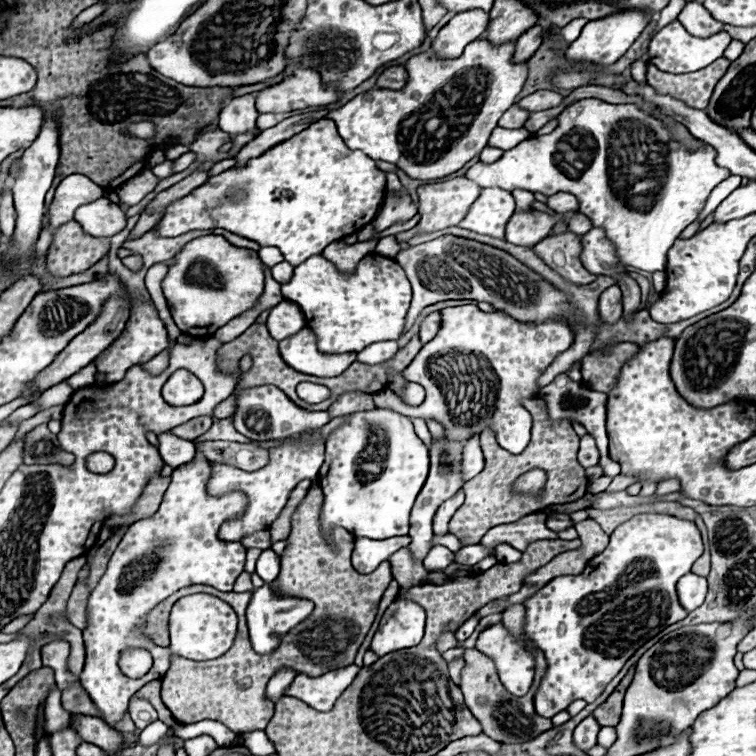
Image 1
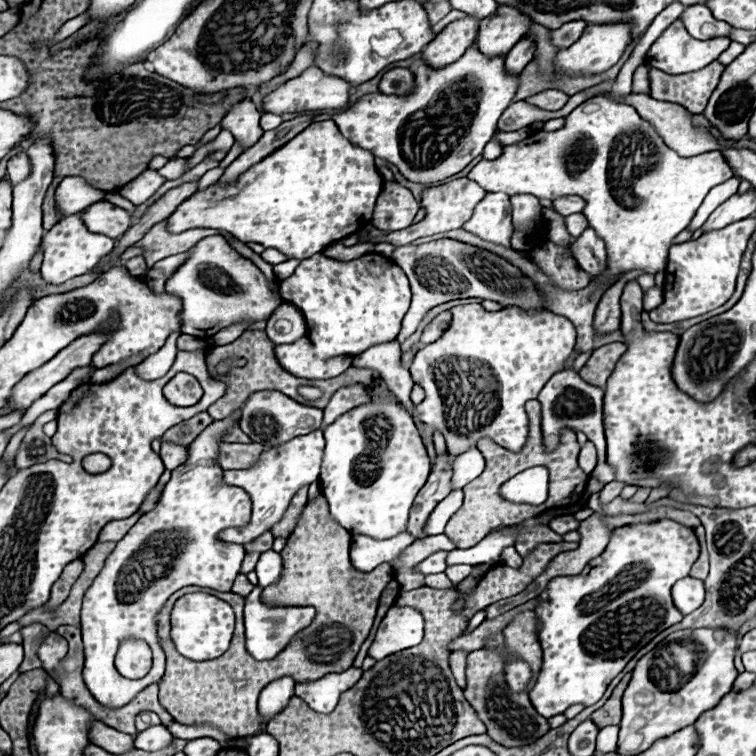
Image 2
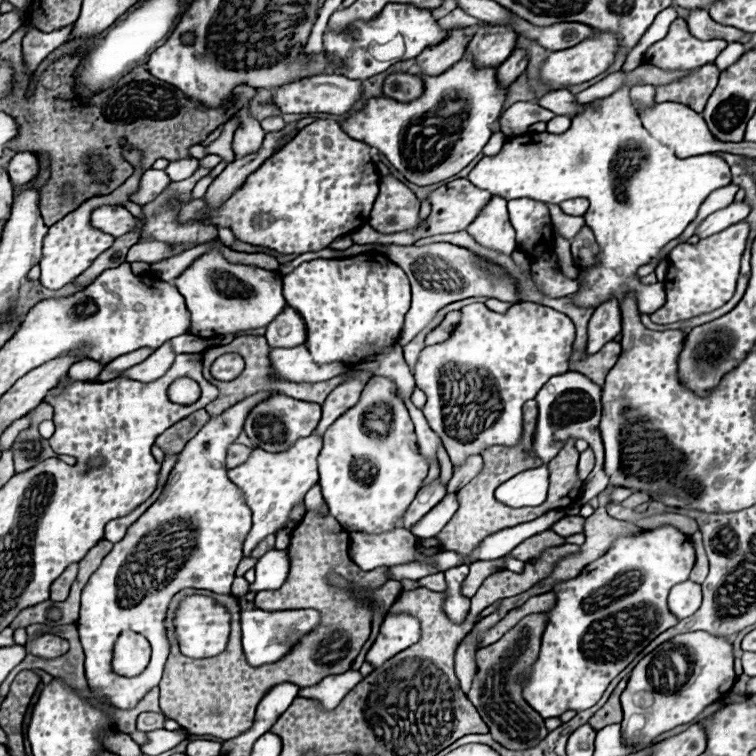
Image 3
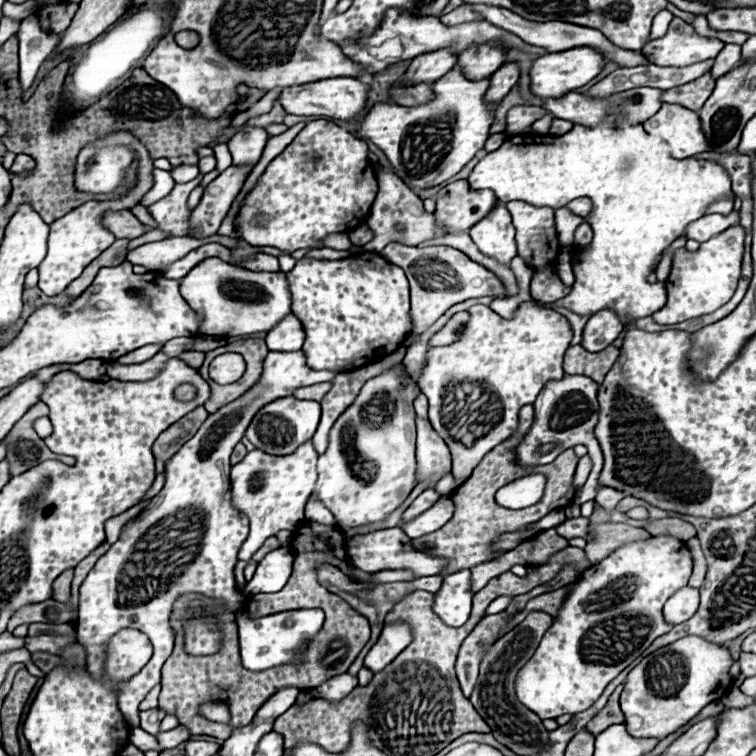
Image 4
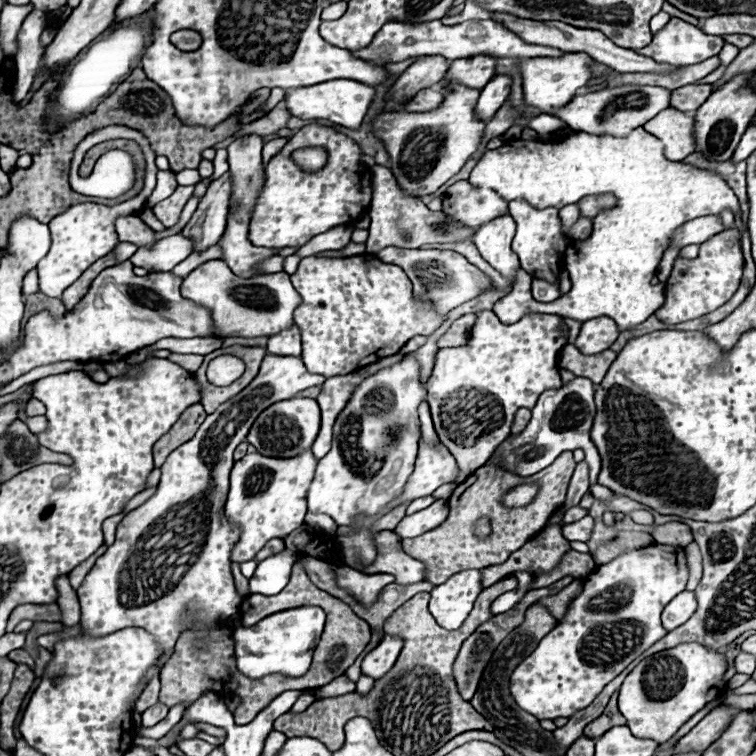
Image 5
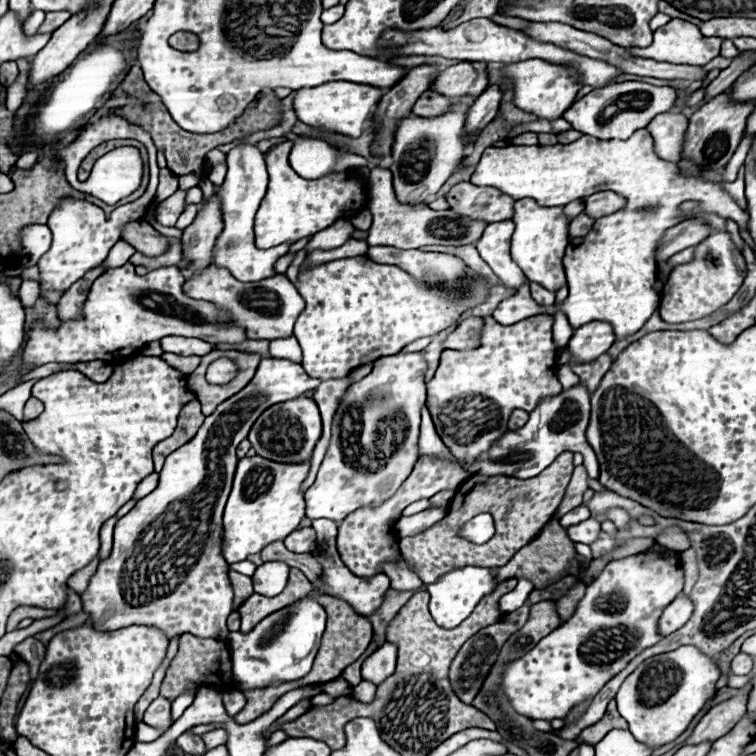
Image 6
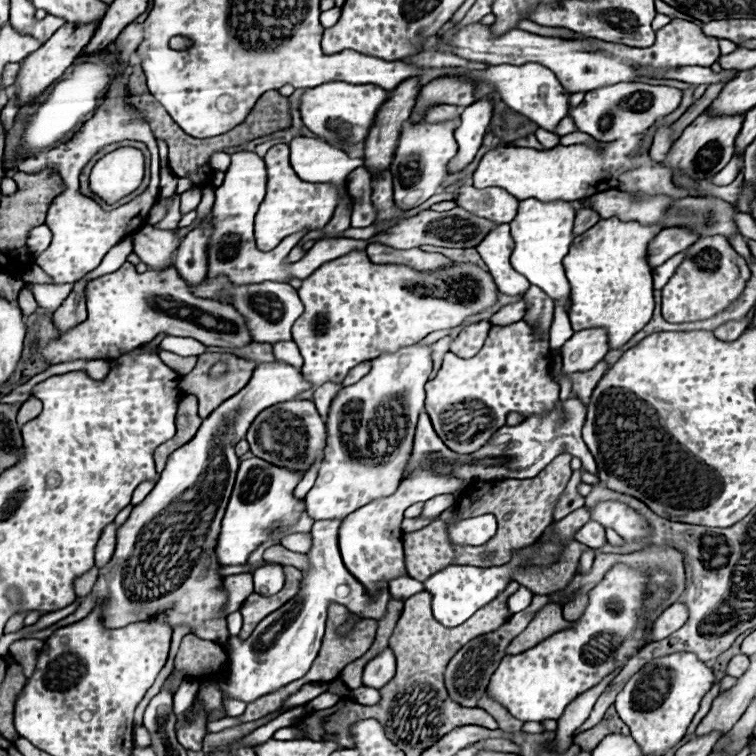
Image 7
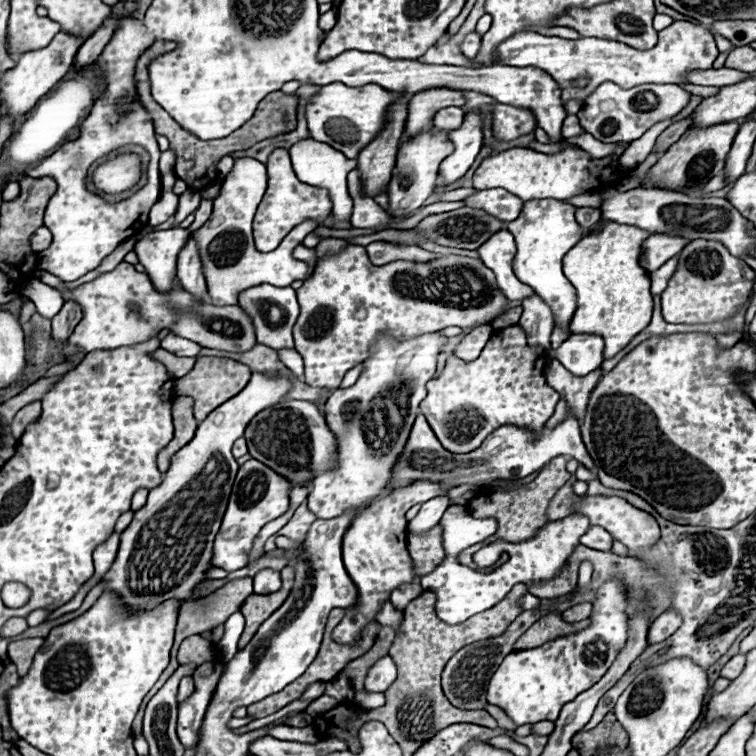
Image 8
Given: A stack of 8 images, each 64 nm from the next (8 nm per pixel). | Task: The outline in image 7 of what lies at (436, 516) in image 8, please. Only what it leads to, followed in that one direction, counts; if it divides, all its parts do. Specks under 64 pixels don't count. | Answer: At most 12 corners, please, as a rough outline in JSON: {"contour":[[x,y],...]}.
{"contour":[[454,494],[434,496],[426,502],[422,516],[436,518],[454,506]]}

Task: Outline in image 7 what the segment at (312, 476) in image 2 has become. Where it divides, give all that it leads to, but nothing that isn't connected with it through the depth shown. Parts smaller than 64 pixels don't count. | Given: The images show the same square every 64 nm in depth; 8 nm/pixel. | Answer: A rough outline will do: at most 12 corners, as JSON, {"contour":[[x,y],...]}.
{"contour":[[240,462],[216,554],[246,564],[304,512],[302,472]]}

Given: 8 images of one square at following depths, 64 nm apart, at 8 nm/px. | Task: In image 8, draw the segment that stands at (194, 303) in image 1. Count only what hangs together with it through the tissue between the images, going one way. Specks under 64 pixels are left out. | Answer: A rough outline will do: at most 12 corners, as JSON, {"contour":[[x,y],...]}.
{"contour":[[246,288],[238,306],[258,344],[294,348],[294,288]]}

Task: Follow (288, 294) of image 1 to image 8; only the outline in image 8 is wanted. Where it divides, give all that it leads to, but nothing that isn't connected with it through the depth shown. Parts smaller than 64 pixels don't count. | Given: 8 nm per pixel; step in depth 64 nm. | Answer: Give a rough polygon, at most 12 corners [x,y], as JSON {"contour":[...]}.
{"contour":[[322,258],[296,294],[304,382],[336,390],[384,334],[510,308],[482,260]]}

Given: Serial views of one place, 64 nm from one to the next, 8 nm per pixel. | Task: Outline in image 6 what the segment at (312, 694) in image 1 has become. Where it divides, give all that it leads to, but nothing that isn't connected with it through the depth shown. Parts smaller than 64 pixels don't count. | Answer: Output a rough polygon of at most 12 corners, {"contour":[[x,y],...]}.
{"contour":[[344,678],[324,684],[324,694],[334,698],[352,694]]}

